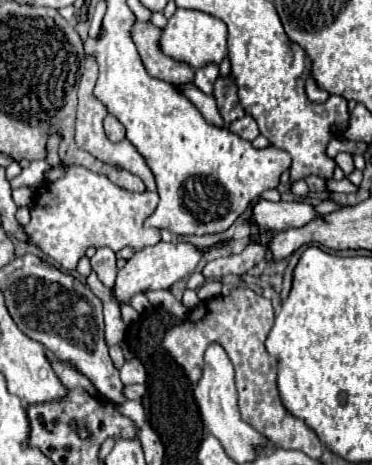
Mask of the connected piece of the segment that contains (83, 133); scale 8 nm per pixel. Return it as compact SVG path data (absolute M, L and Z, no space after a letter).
M86 55L86 69L82 73L82 81L80 81L80 89L78 89L78 117L76 117L75 125L75 141L76 145L88 153L92 153L96 159L108 163L108 165L114 165L114 167L120 167L120 169L126 169L134 175L138 175L146 189L148 191L156 191L156 181L154 181L154 175L150 171L150 167L146 165L144 157L138 153L138 149L128 141L128 139L122 139L118 143L112 143L106 133L104 133L104 127L102 127L102 121L104 117L108 115L108 109L102 101L98 101L94 97L94 85L96 85L96 79L98 79L98 65L96 65L96 59L92 55Z

